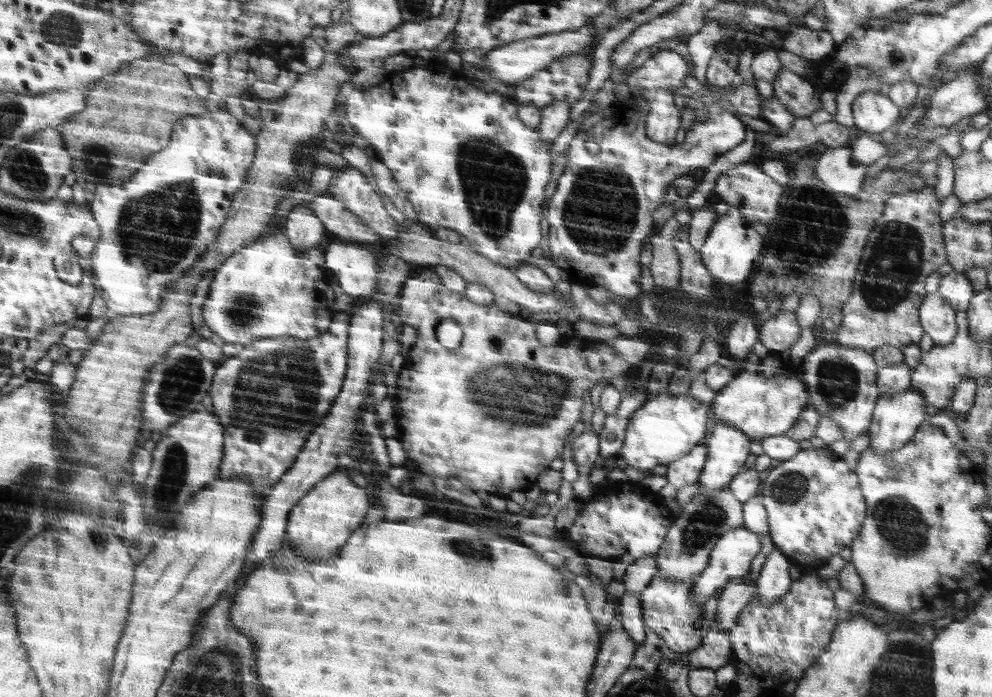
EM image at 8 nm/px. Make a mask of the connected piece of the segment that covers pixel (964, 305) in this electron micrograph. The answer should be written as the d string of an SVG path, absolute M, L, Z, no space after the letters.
M951 272L940 279L937 291L956 311L965 312L972 304L976 291L964 272Z

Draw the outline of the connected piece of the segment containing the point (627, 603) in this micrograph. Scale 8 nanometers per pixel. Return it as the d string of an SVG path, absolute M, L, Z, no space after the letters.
M625 593L619 602L619 623L634 641L638 647L646 639L646 628L644 626L644 617L642 617L642 601L640 594Z

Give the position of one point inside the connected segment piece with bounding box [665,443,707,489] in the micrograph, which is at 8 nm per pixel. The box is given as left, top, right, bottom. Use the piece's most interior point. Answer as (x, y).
(686, 470)

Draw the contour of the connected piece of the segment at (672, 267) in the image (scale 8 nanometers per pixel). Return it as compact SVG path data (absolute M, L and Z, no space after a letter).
M656 233L651 239L652 262L649 266L655 285L672 290L679 286L681 279L680 259L672 241Z

